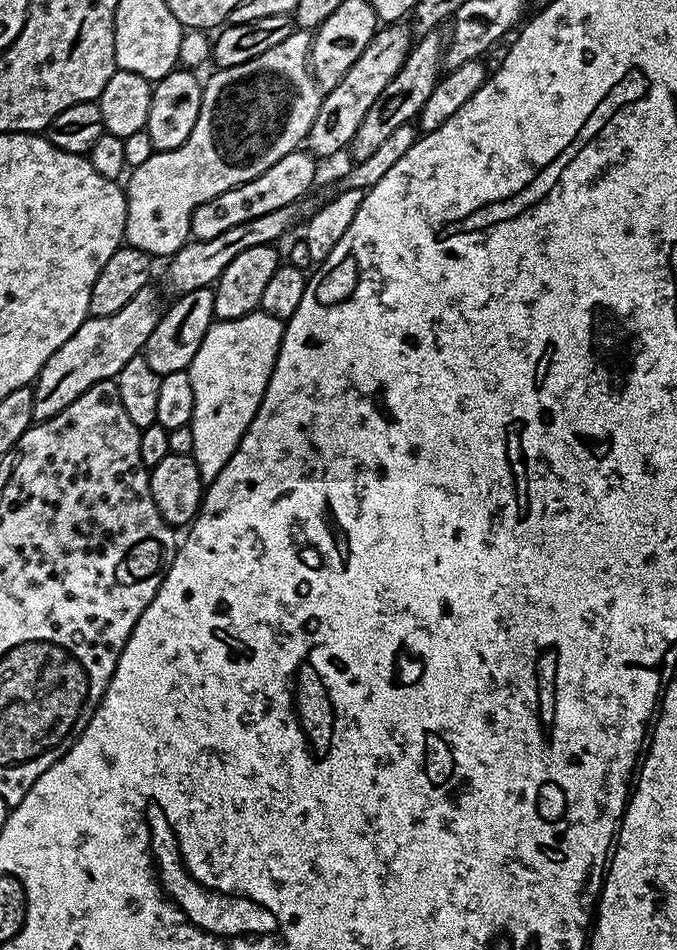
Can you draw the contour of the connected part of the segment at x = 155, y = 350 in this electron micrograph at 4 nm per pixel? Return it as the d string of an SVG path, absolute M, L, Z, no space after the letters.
M211 287L195 288L189 292L177 295L172 305L163 309L159 322L154 326L150 338L146 338L142 355L150 362L150 370L160 377L166 374L187 372L194 362L194 354L198 354L198 346L202 346L202 338L210 330L214 322L215 294Z

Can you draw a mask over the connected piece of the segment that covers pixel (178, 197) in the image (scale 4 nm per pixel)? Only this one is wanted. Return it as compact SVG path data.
M294 30L290 38L278 42L278 46L242 62L242 66L216 68L209 80L203 81L202 110L198 110L198 122L190 130L190 138L182 146L165 152L153 151L142 166L127 173L126 226L124 244L142 250L153 258L171 258L192 236L192 215L198 206L226 194L231 188L241 188L246 182L258 178L278 158L297 151L307 141L308 131L314 126L314 118L320 109L322 93L312 70L308 67L308 52L312 48L313 33L308 30Z

